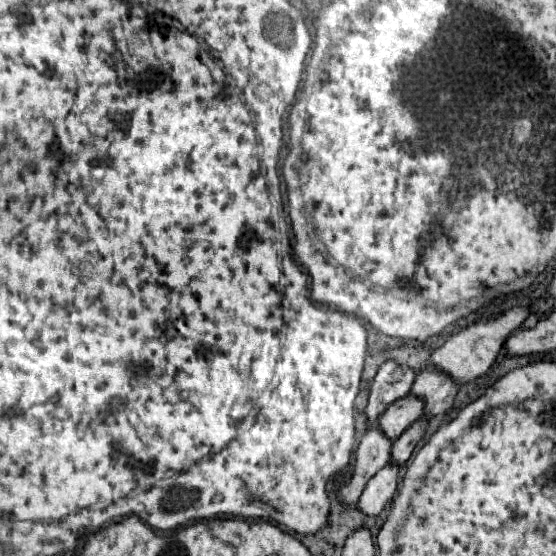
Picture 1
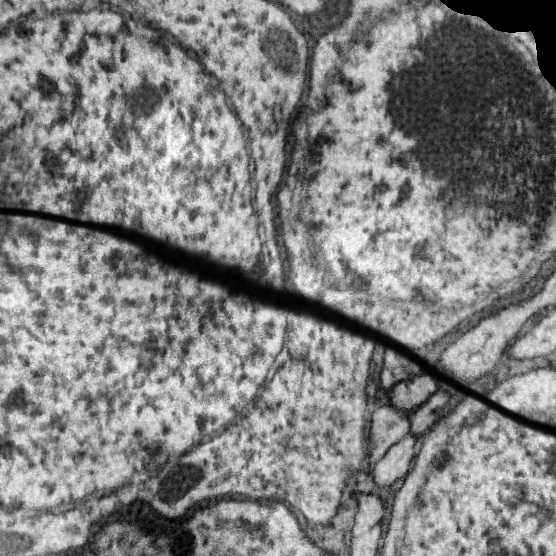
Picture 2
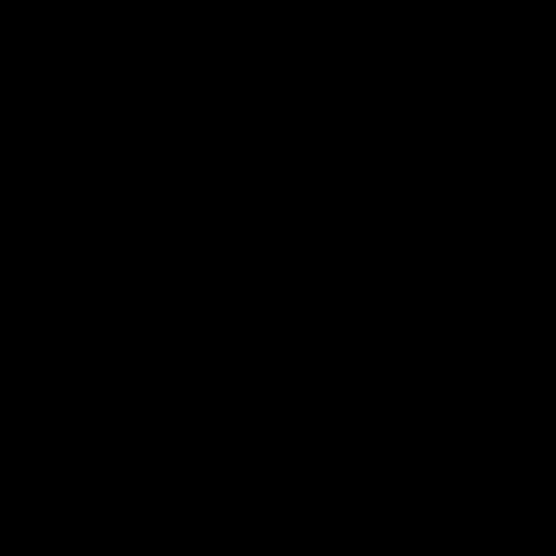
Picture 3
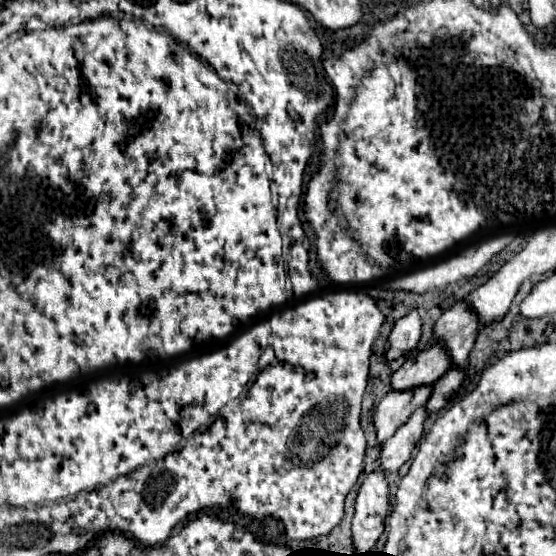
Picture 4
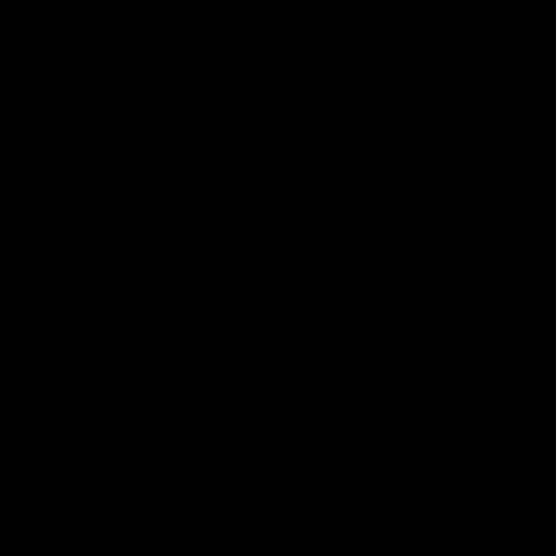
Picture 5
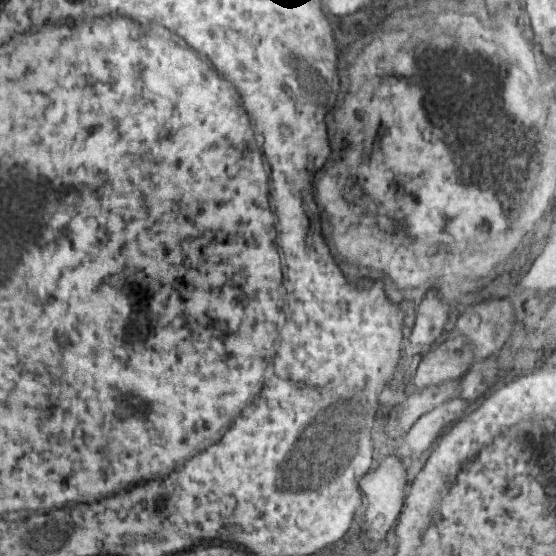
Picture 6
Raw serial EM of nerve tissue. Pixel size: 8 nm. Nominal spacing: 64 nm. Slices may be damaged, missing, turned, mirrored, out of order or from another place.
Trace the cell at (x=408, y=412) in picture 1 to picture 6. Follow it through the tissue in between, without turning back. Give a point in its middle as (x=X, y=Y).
(x=449, y=362)

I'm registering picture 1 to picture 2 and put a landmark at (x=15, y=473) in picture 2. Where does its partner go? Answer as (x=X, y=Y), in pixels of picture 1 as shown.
(x=12, y=483)

